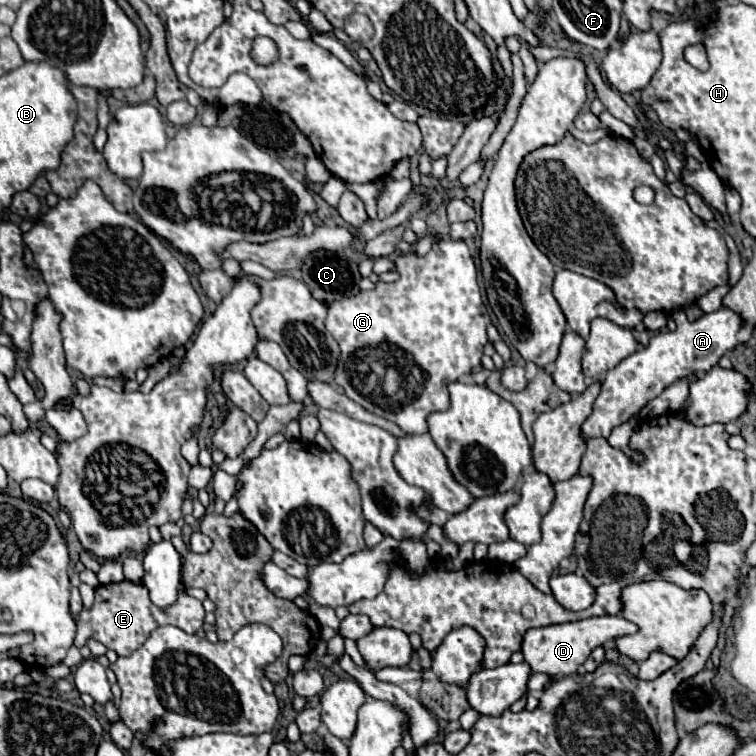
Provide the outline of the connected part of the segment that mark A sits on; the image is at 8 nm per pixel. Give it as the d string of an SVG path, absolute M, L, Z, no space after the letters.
M720 307L714 313L702 315L696 321L688 321L684 311L676 311L672 315L676 321L676 331L666 331L666 333L656 333L648 347L642 351L636 351L630 355L626 361L622 361L618 367L610 369L602 379L600 379L600 395L594 401L592 415L584 421L582 425L582 439L596 439L596 437L608 437L614 427L620 423L626 423L630 417L638 415L642 407L648 405L654 397L658 397L668 385L676 383L678 379L684 379L688 375L698 375L706 373L706 369L714 367L718 359L732 351L738 341L736 333L742 327L742 319L726 309Z

